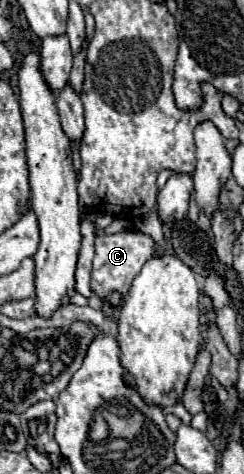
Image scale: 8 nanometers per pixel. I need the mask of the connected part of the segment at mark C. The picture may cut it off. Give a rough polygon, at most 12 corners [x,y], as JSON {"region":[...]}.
{"region":[[140,230],[98,234],[92,292],[126,296],[156,252]]}

